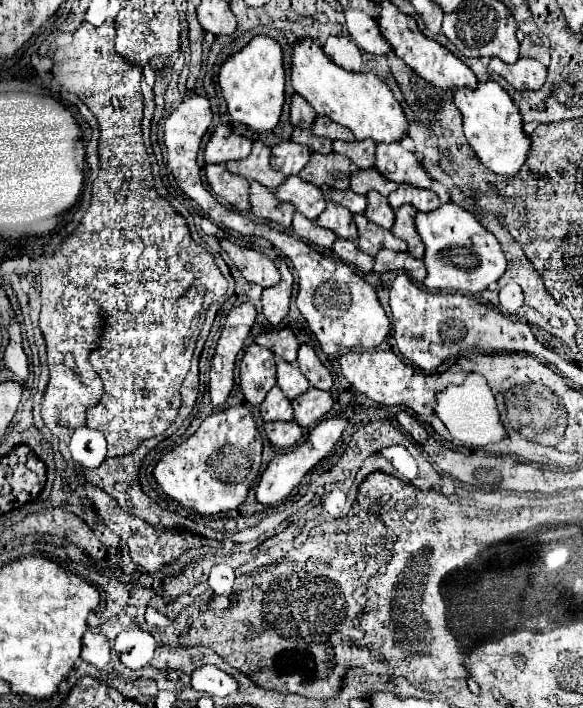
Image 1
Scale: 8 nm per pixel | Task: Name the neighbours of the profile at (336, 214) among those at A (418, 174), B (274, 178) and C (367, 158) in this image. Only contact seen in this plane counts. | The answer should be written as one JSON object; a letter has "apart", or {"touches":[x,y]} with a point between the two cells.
{"A":"apart","B":"apart","C":"apart"}

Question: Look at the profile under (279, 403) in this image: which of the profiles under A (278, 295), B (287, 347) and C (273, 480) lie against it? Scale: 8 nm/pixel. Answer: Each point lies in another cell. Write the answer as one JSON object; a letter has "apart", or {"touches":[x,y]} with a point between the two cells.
{"A":"apart","B":"apart","C":"apart"}

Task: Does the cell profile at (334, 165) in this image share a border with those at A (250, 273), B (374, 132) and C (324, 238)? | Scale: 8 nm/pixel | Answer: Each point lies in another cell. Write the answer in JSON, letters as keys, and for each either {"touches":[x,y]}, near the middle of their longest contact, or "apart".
{"A":"apart","B":"apart","C":"apart"}

